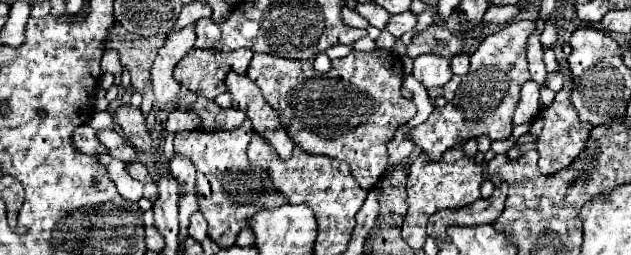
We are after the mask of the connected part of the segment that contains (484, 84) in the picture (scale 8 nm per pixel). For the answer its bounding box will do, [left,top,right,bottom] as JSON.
[410,20,534,161]

